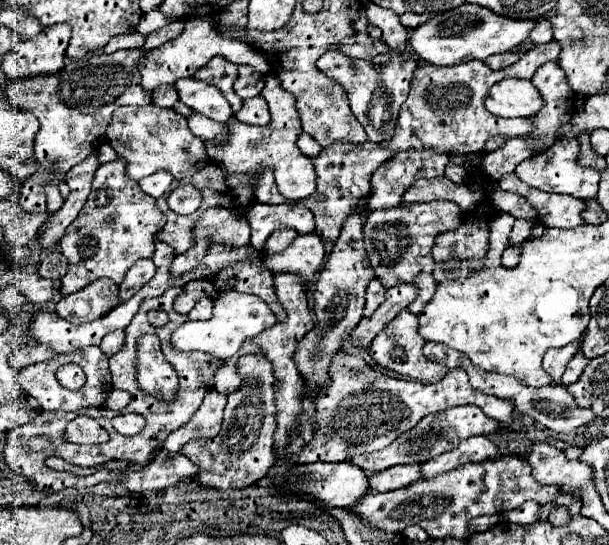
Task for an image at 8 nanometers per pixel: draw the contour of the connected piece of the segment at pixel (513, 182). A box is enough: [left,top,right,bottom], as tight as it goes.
[498,172,586,239]

